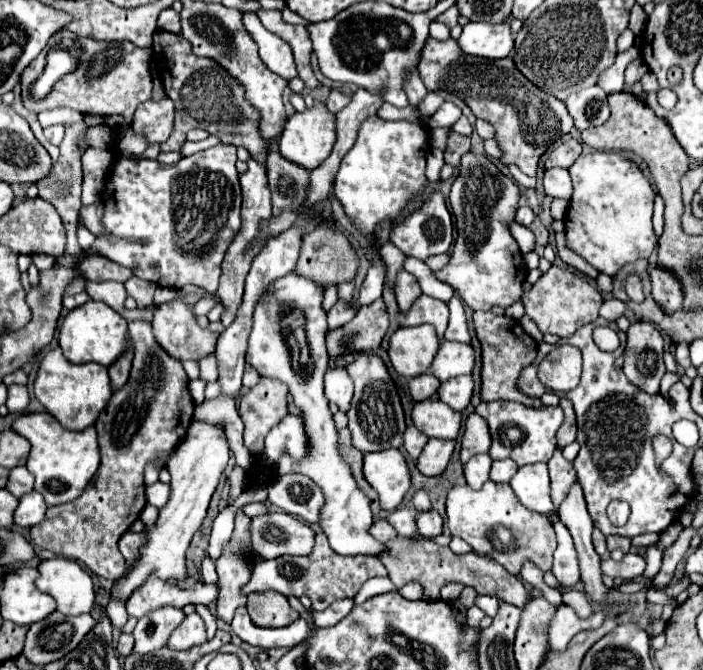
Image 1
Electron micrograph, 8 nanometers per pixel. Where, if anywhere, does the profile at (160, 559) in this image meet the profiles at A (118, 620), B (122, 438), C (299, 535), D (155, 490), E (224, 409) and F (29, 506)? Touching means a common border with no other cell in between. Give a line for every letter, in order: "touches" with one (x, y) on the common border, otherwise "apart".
A: touches (117, 600)
B: touches (185, 434)
C: apart
D: touches (168, 496)
E: touches (219, 428)
F: apart

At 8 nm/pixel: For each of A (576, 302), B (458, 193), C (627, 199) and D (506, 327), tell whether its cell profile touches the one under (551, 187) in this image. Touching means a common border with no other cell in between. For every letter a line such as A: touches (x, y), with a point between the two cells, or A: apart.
A: apart
B: apart
C: touches (572, 184)
D: apart

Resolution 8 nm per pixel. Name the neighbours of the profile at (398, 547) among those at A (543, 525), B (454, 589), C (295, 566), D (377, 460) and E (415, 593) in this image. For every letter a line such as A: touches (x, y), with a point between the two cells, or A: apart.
A: touches (495, 560)
B: touches (449, 583)
C: touches (382, 564)
D: apart
E: touches (415, 582)

